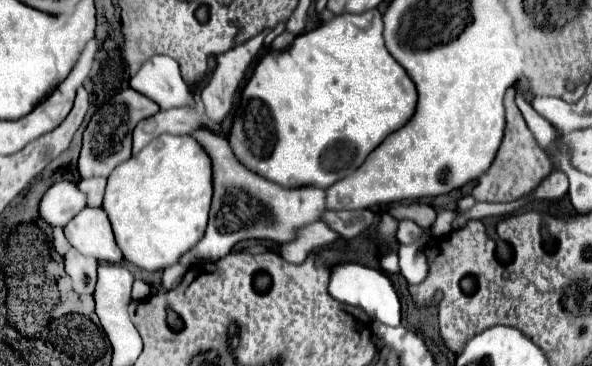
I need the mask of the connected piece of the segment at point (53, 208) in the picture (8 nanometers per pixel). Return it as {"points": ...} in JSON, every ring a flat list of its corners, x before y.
{"points":[[63,180,53,184,41,198,39,216,51,226,65,226,79,210,87,206,87,194,75,182]]}

